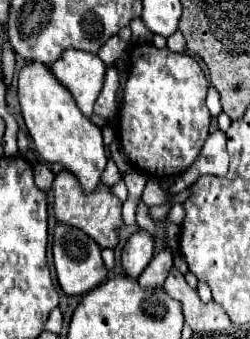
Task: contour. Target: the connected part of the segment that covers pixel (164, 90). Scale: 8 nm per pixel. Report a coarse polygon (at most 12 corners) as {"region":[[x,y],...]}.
{"region":[[131,48],[119,140],[133,168],[179,176],[211,114],[201,66]]}

